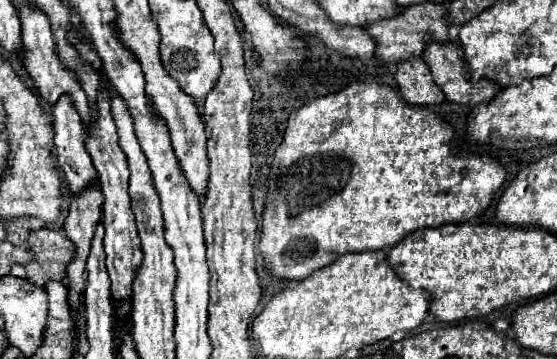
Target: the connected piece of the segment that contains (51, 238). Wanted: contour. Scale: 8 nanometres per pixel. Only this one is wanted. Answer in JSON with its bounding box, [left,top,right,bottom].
[25,229,73,287]

